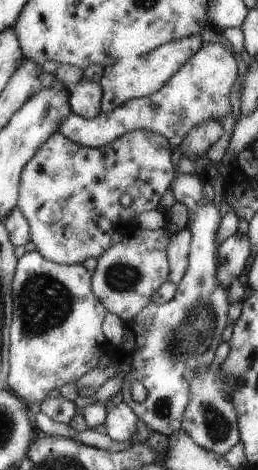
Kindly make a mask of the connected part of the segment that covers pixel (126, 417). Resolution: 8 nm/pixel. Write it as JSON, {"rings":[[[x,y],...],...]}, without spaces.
{"rings":[[[124,401],[119,402],[106,411],[104,426],[110,440],[130,442],[135,432],[137,416],[128,408]]]}

